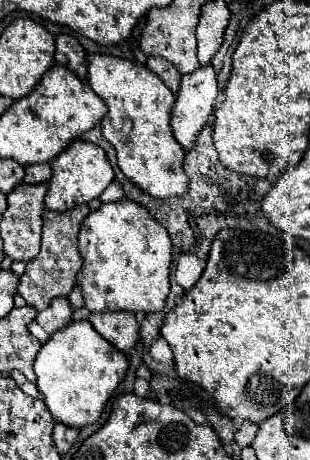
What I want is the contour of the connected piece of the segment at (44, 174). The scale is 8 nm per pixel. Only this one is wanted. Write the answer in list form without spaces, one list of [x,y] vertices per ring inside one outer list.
[[[33,163],[25,167],[25,183],[29,185],[39,185],[47,183],[51,179],[51,165],[49,163]]]

